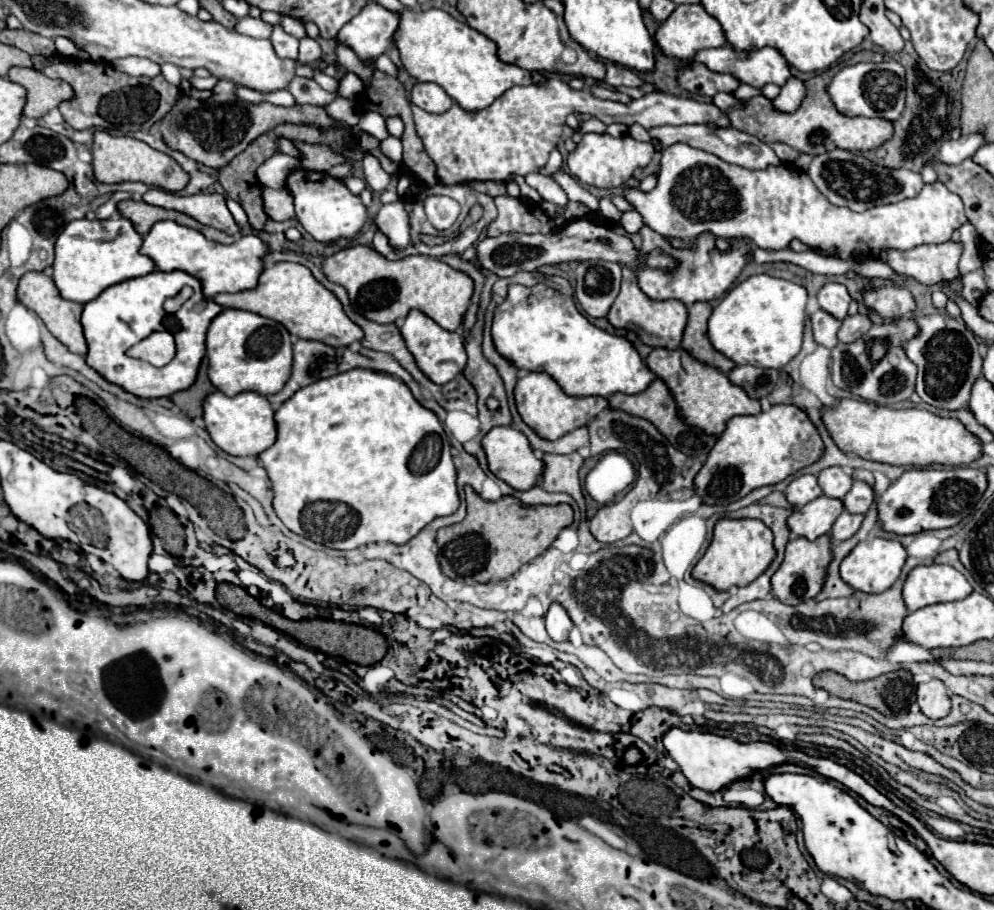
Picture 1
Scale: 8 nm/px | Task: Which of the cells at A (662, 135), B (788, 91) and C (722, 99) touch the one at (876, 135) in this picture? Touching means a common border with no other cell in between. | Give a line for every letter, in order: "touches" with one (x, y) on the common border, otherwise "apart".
A: touches (752, 134)
B: touches (794, 110)
C: touches (737, 108)

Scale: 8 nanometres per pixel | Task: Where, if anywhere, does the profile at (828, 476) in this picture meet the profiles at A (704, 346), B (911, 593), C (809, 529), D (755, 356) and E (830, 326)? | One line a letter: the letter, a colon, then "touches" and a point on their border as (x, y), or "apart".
A: apart
B: apart
C: touches (833, 497)
D: apart
E: apart

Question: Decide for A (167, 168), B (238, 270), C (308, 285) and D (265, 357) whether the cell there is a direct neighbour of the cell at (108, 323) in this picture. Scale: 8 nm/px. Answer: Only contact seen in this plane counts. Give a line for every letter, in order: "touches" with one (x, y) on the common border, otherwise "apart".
A: apart
B: touches (189, 274)
C: touches (217, 303)
D: touches (207, 331)

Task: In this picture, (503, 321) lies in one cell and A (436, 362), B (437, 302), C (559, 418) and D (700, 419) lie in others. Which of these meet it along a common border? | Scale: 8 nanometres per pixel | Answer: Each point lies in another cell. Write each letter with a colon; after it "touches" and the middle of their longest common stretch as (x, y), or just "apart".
A: apart
B: apart
C: touches (561, 387)
D: touches (650, 368)

